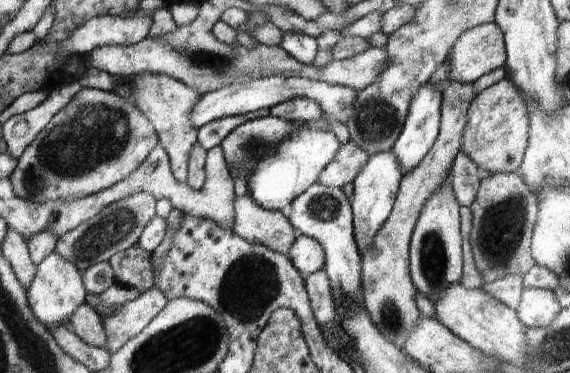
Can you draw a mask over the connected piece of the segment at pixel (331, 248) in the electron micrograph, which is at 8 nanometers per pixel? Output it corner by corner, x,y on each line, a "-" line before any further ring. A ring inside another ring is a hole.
318,182
300,196
286,211
288,222
297,233
318,240
324,250
324,268
328,275
335,306
342,298
346,310
364,308
362,297
361,253
357,247
356,230
353,228
352,202
343,192
343,188
327,187

